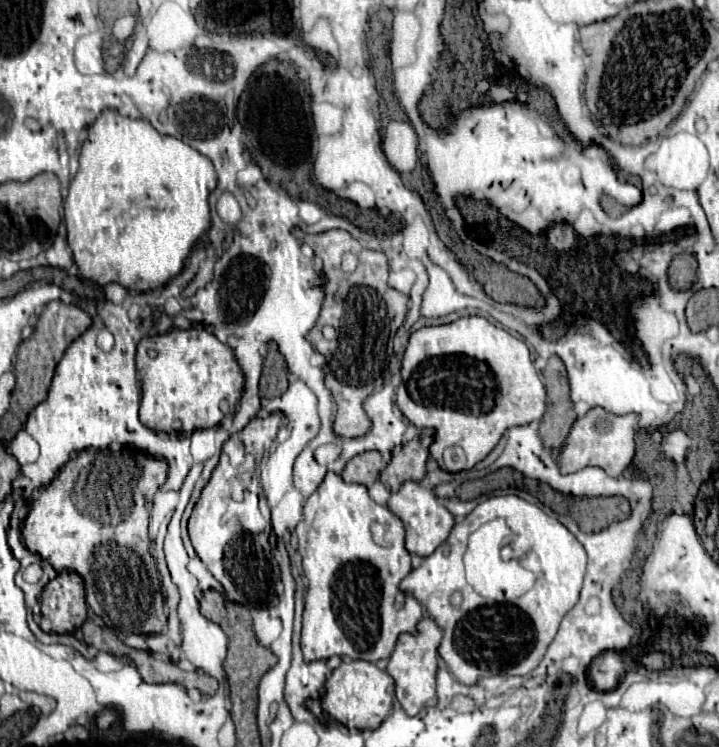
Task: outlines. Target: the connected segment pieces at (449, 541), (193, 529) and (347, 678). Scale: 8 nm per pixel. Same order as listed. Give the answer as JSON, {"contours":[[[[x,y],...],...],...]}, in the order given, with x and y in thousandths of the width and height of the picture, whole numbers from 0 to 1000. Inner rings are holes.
{"contours":[[[[684,664],[668,672],[643,699],[631,701],[626,718],[604,736],[604,742],[592,744],[587,755],[556,779],[556,790],[576,798],[592,811],[598,827],[612,838],[618,849],[609,867],[615,884],[623,889],[637,913],[656,918],[668,905],[737,902],[751,889],[759,867],[773,851],[784,822],[804,806],[812,763],[815,739],[809,728],[804,728],[804,723],[773,693],[754,688],[748,677],[734,675],[720,664]],[[684,693],[707,696],[715,712],[751,712],[754,776],[748,776],[732,795],[720,798],[712,806],[702,806],[702,801],[695,801],[695,806],[673,801],[673,795],[651,790],[648,779],[648,758],[643,755],[643,744],[648,742],[645,731],[651,731],[656,712]],[[631,793],[643,795],[640,811],[629,811],[626,806],[626,798]],[[700,807],[701,811],[718,811],[718,817],[673,817],[673,811]]],[[[380,553],[370,560],[356,558],[332,578],[337,593],[344,593],[344,606],[339,608],[339,618],[334,624],[323,624],[317,610],[309,610],[309,618],[300,624],[292,645],[281,656],[281,664],[264,691],[261,712],[267,731],[275,742],[275,747],[284,752],[284,758],[295,766],[295,771],[309,779],[317,803],[339,809],[348,817],[367,814],[381,809],[384,793],[384,760],[376,742],[373,723],[364,723],[364,718],[353,718],[348,712],[339,712],[328,704],[309,701],[312,683],[317,680],[320,669],[337,669],[339,648],[359,648],[356,643],[356,625],[366,614],[371,598],[381,593],[387,576],[394,569],[395,556]]],[[[478,884],[456,908],[453,929],[445,937],[428,937],[428,948],[448,964],[465,961],[473,969],[498,977],[520,977],[540,959],[548,937],[548,908],[517,886]]]]}

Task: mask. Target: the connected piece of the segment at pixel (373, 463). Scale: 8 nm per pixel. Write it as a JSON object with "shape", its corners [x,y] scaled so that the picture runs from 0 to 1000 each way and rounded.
{"shape":[[[503,605],[481,621],[481,627],[476,629],[476,640],[481,645],[517,651],[534,627],[537,627],[537,618],[531,616],[529,605]]]}

